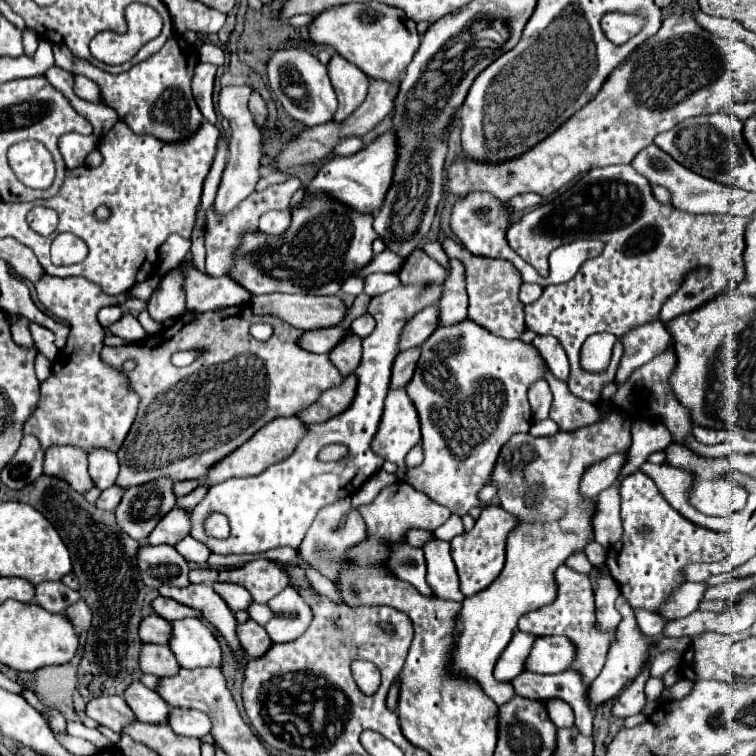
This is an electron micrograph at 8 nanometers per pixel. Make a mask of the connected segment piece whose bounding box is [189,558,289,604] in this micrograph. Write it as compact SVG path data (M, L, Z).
M251 560L239 568L197 568L189 572L193 584L213 584L213 582L233 582L245 586L255 602L269 602L287 584L285 572L271 560Z

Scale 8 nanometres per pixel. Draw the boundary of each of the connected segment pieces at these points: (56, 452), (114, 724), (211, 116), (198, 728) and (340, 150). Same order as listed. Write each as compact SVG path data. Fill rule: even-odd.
M73 446L47 448L45 474L65 480L79 494L85 494L93 488L93 480L87 472L87 452L81 452Z
M99 696L87 704L87 716L95 722L111 728L113 732L121 734L121 730L133 724L137 718L129 704L121 696Z
M197 64L195 76L193 76L193 96L197 100L197 106L199 106L201 114L211 124L217 122L217 114L215 114L215 106L213 106L215 74L217 74L215 64Z
M173 708L173 720L169 720L169 726L181 736L203 738L211 732L211 718L201 710Z
M349 138L349 140L343 140L337 148L335 148L335 154L339 156L349 156L349 154L355 154L363 148L363 142L361 138Z

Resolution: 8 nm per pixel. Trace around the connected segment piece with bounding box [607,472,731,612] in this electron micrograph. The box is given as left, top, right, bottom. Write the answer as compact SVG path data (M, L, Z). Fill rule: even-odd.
M635 472L621 482L623 536L609 552L607 566L623 596L633 608L657 612L669 592L681 586L681 570L691 562L717 562L729 556L729 536L713 532L685 520L657 492L657 486L643 472ZM649 530L649 538L645 536Z

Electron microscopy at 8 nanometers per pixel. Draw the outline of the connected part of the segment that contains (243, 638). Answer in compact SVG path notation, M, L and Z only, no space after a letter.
M251 618L245 624L237 624L237 638L249 656L261 656L261 652L265 652L271 642L265 628Z

